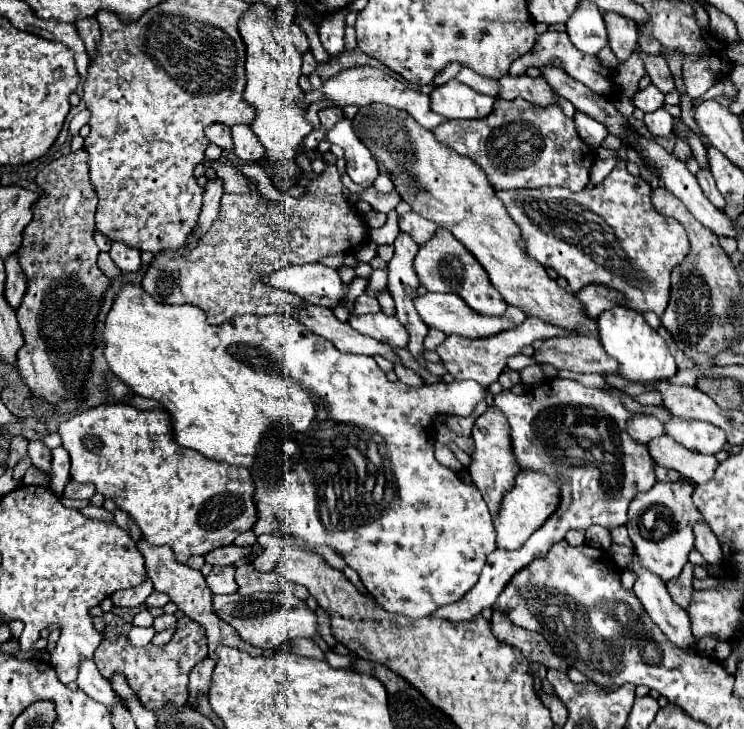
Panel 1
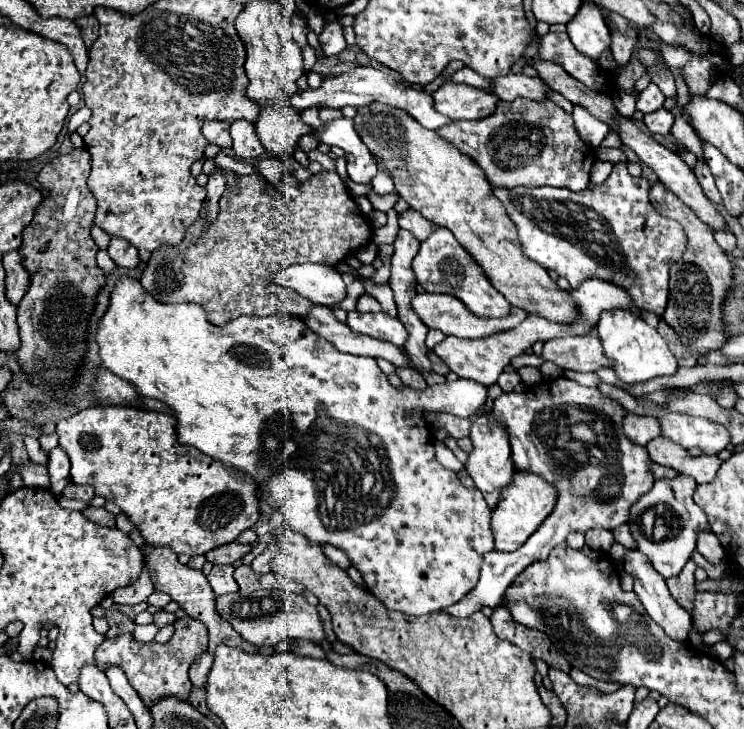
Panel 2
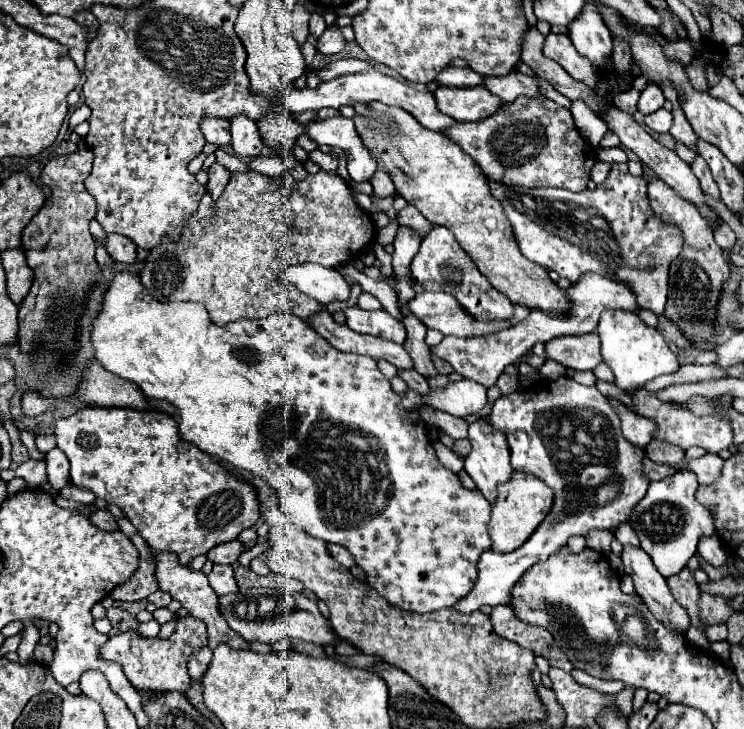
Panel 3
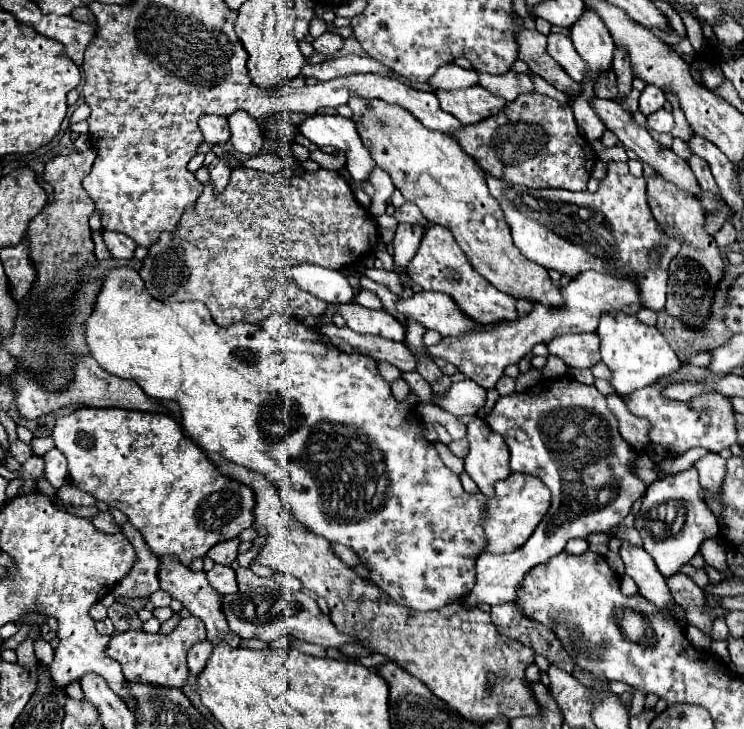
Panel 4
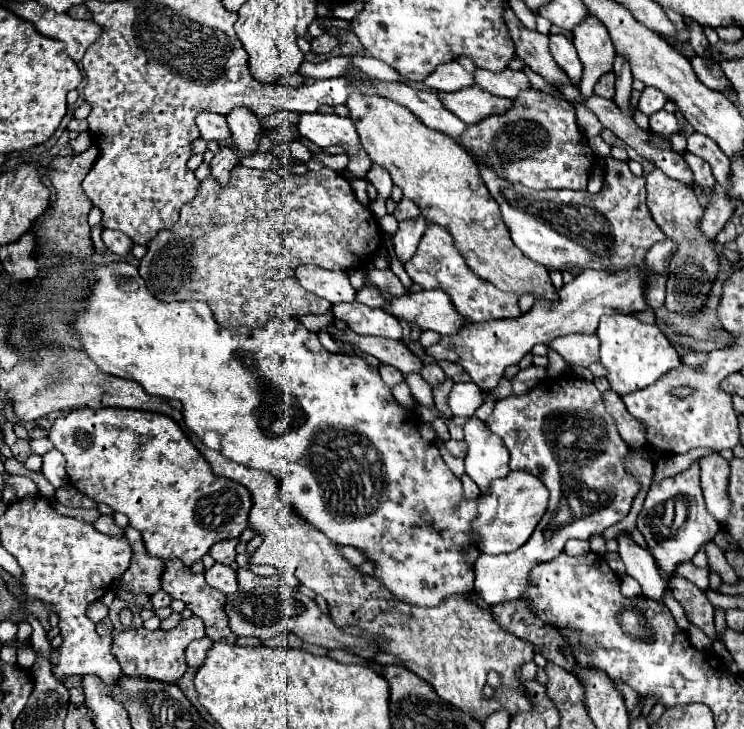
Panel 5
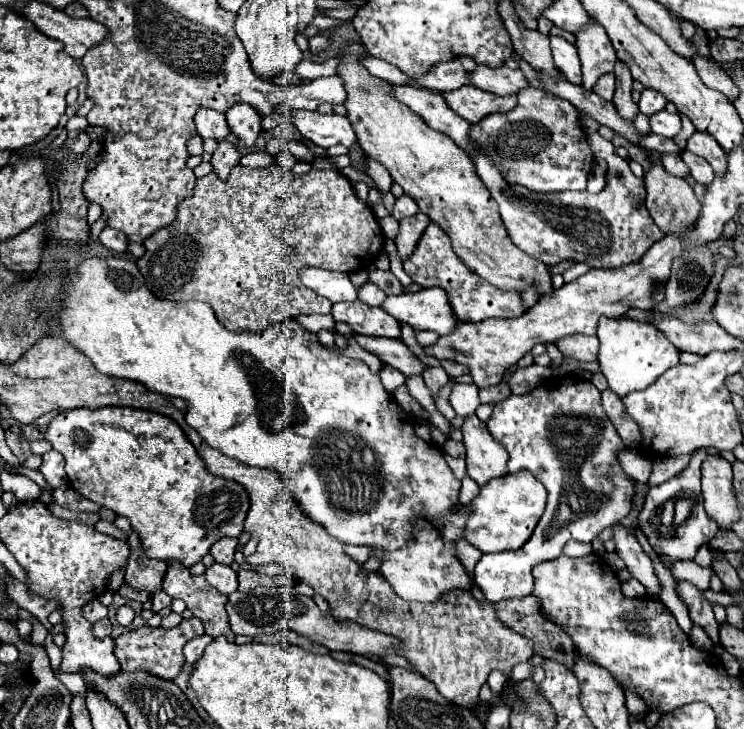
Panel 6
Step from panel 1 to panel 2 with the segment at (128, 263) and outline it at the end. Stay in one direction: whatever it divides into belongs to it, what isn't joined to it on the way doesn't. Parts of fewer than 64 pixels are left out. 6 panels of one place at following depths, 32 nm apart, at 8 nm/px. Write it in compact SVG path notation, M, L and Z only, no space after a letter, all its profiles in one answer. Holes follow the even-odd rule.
M110 238L108 254L116 262L116 266L120 266L120 268L136 268L140 264L138 250L122 238Z

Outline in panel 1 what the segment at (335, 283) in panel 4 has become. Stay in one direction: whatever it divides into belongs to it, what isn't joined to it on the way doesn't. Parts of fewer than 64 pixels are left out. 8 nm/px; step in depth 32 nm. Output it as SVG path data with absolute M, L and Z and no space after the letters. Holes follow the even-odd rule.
M322 264L286 266L270 276L264 276L262 280L268 286L300 296L308 304L318 304L328 308L338 306L344 286L338 276L338 270L326 268Z

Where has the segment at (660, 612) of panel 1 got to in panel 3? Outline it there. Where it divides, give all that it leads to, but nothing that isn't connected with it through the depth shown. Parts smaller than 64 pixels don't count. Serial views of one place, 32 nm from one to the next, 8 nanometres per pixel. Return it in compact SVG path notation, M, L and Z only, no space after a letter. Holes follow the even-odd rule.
M624 548L622 552L624 572L632 576L636 594L648 606L652 616L666 626L672 634L686 636L690 628L688 612L672 598L666 580L656 572L652 560L640 548Z

